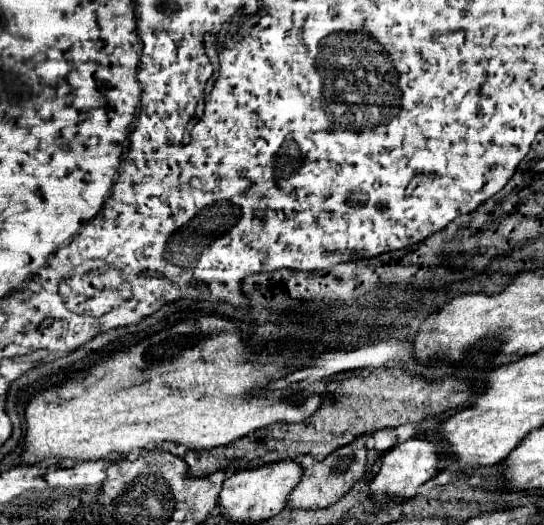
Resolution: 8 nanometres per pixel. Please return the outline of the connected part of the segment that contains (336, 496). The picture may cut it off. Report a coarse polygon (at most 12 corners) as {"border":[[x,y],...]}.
{"border":[[363,439],[297,459],[291,509],[327,509],[367,473]]}

